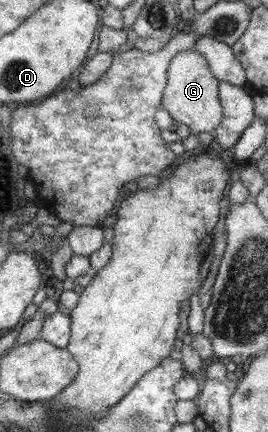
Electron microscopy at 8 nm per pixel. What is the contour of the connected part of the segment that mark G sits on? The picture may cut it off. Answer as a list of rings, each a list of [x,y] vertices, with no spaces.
[[[193,48],[173,54],[165,70],[165,87],[162,108],[168,111],[175,124],[185,124],[189,134],[208,132],[212,134],[222,121],[222,104],[219,102],[219,79],[211,73],[207,59]]]

